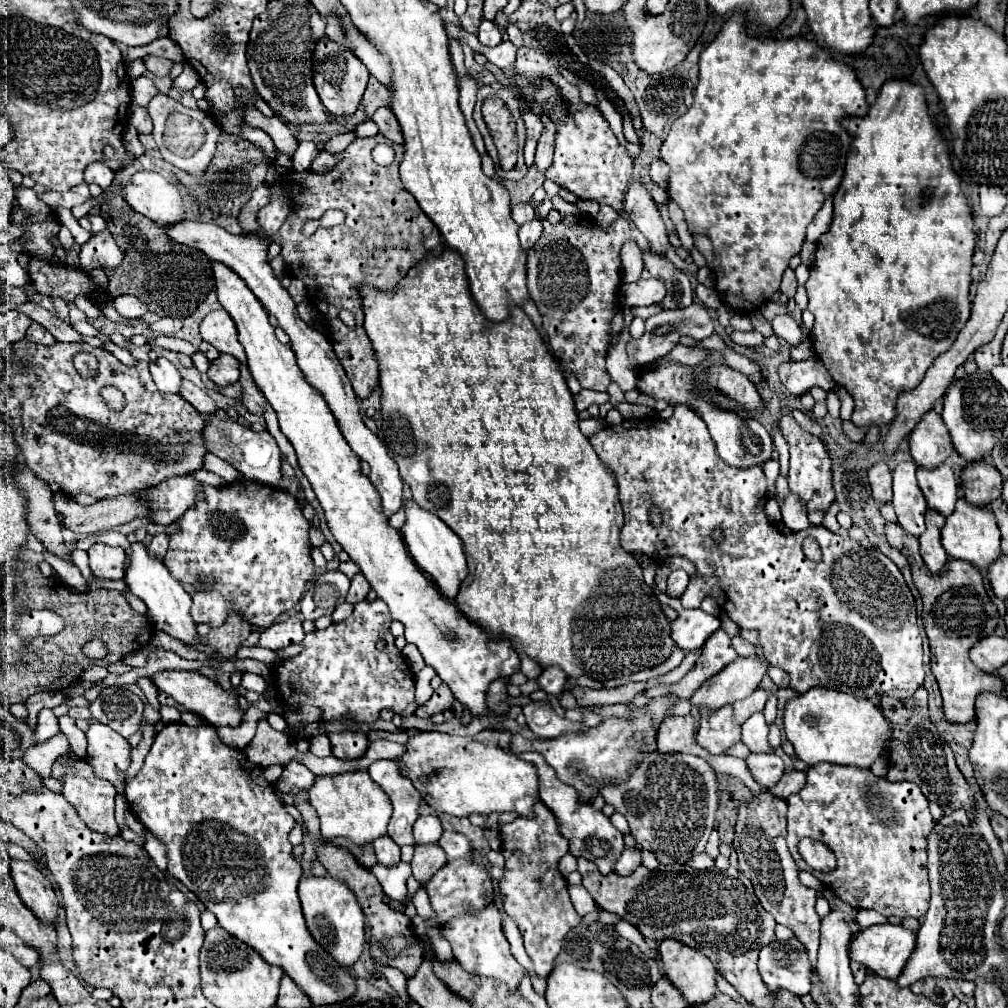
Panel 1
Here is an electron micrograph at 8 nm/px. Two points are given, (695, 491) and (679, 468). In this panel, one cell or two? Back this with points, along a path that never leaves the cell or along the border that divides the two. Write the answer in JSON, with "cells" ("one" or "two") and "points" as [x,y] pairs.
{"cells":"one","points":[[687,480]]}

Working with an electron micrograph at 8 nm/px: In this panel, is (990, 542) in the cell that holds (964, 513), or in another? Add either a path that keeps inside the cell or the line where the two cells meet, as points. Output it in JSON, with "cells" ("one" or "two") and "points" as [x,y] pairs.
{"cells":"one","points":[[986,542]]}

